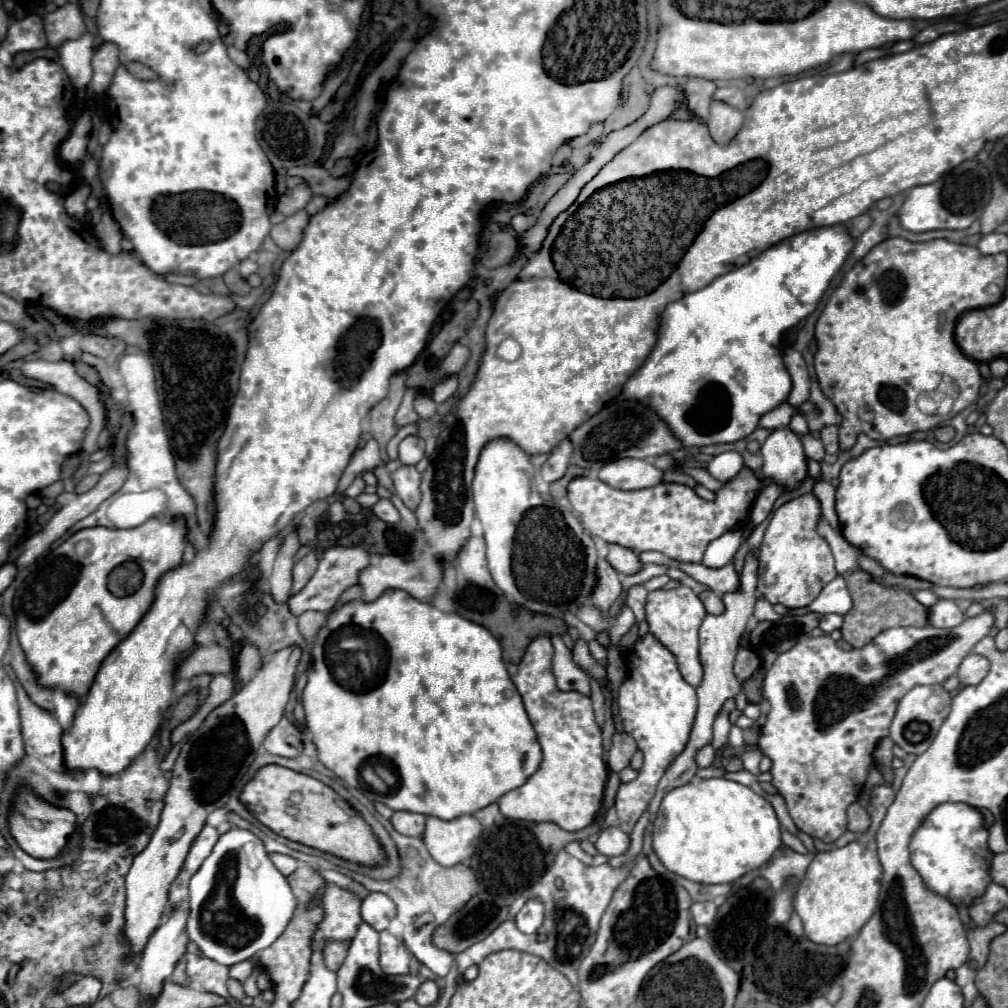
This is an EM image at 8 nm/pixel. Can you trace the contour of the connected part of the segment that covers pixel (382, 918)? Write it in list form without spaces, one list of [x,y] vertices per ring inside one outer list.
[[[369,893],[361,903],[361,917],[373,929],[383,931],[395,917],[395,903],[385,893]]]

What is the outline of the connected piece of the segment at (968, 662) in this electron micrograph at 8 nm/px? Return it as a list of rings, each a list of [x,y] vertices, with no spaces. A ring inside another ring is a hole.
[[[971,653],[959,665],[959,681],[961,685],[977,685],[989,673],[989,661],[977,653]]]

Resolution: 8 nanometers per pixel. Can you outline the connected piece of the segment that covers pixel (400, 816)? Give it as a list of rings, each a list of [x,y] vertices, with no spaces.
[[[395,811],[391,817],[395,831],[399,831],[401,835],[409,835],[409,837],[421,837],[425,831],[425,821],[427,821],[425,815],[409,813],[409,811]]]

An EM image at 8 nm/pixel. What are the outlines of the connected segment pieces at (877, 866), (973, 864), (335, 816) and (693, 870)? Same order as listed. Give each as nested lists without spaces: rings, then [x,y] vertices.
[[[889,785],[873,787],[867,807],[871,815],[871,827],[853,843],[831,851],[819,851],[811,861],[803,881],[797,887],[793,907],[803,921],[805,935],[813,943],[837,945],[849,937],[855,937],[873,915],[881,889],[881,863],[877,861],[875,833],[887,813],[887,807],[893,803],[893,797],[895,791]]]
[[[943,803],[931,811],[915,831],[909,845],[911,865],[933,893],[949,899],[953,905],[965,903],[969,907],[991,883],[989,867],[993,853],[987,845],[987,837],[989,831],[981,811],[967,803]]]
[[[263,765],[243,787],[239,799],[265,827],[281,837],[363,865],[385,861],[385,853],[365,819],[331,787],[309,775],[281,765]]]
[[[699,779],[671,789],[659,807],[653,823],[653,849],[667,871],[697,883],[733,883],[745,873],[765,865],[781,847],[781,825],[771,803],[751,787],[719,779]]]

